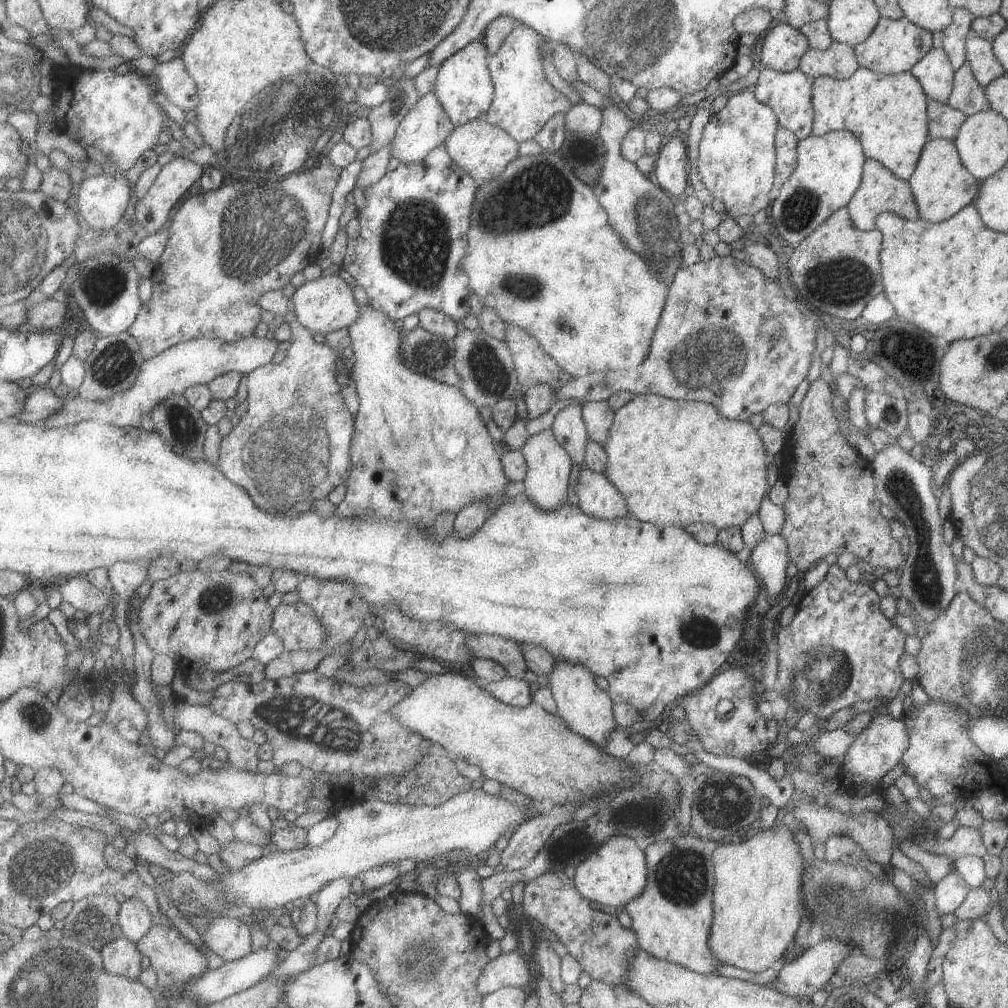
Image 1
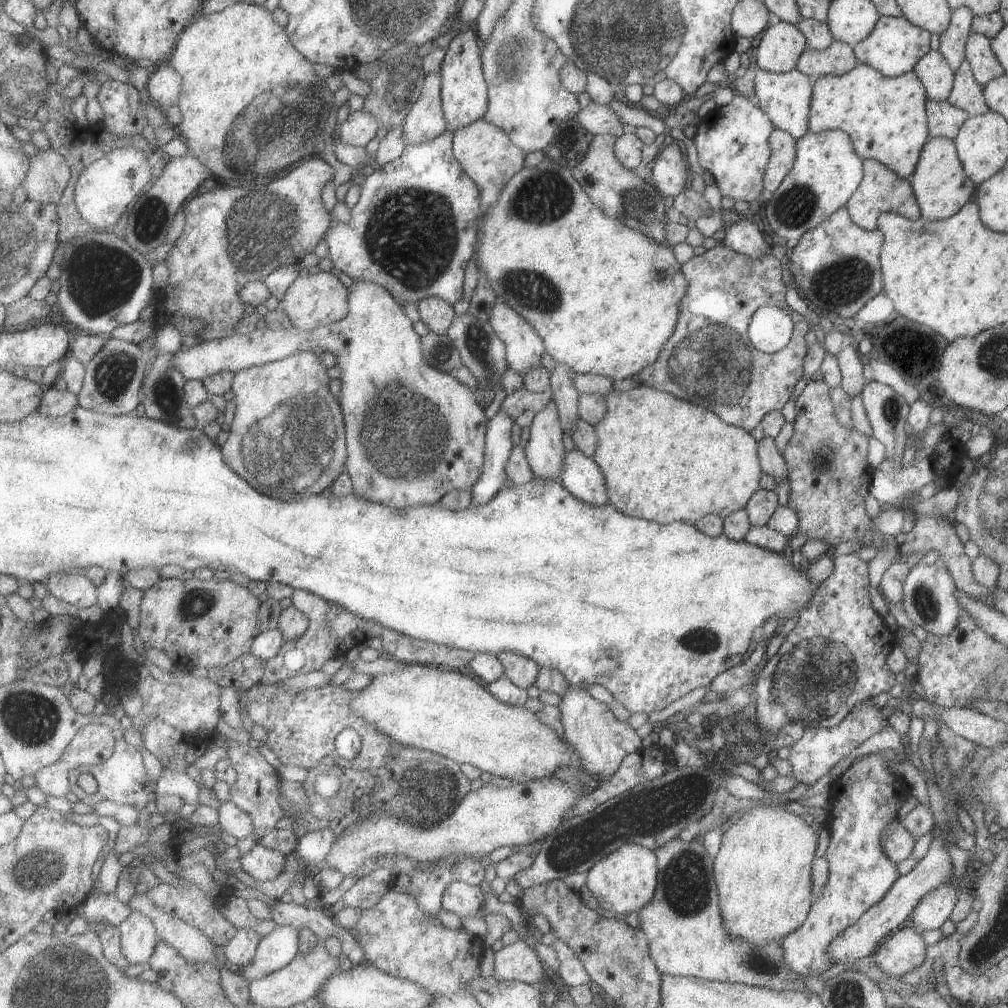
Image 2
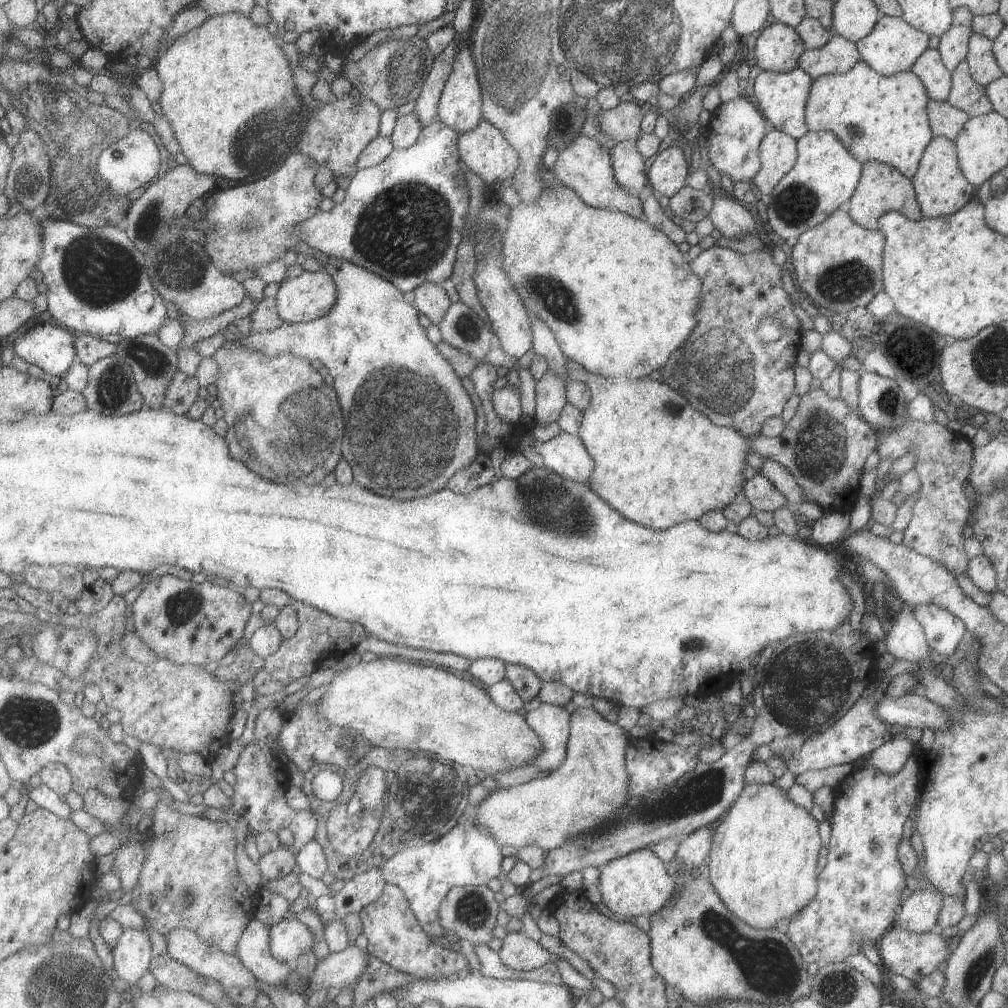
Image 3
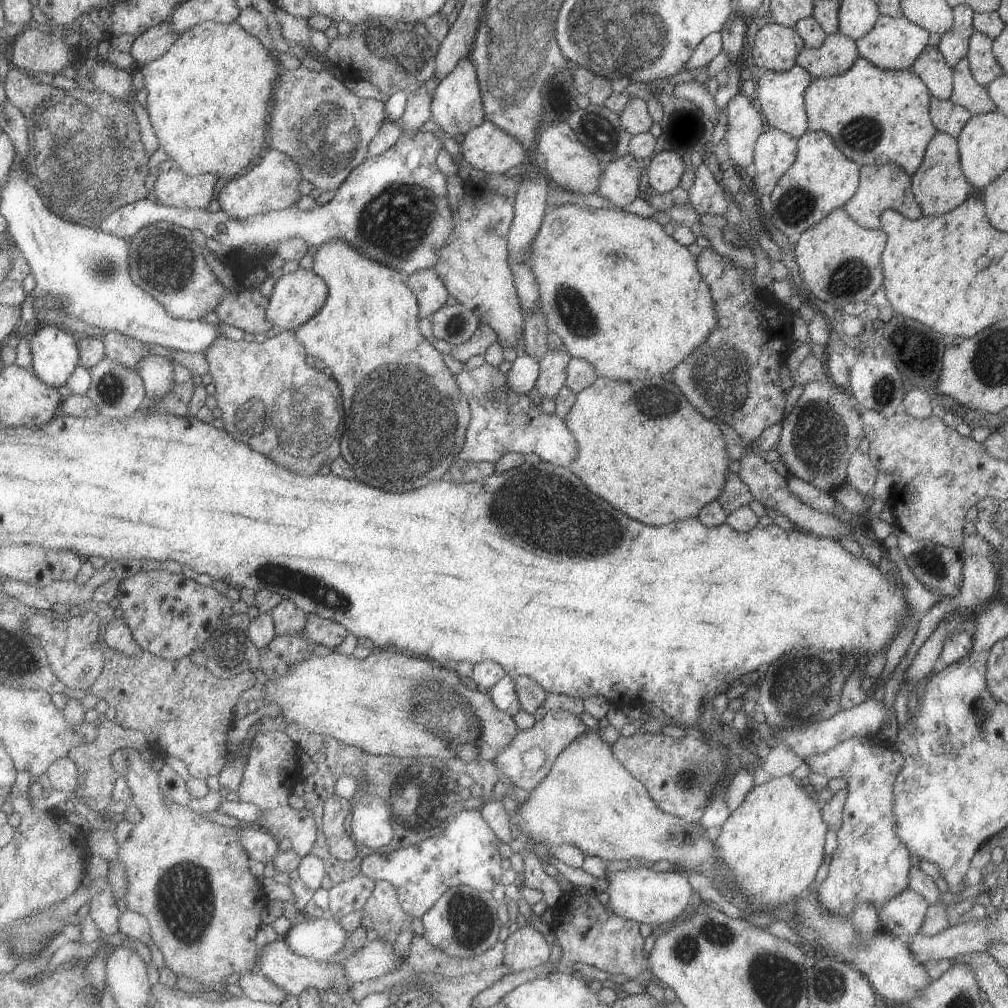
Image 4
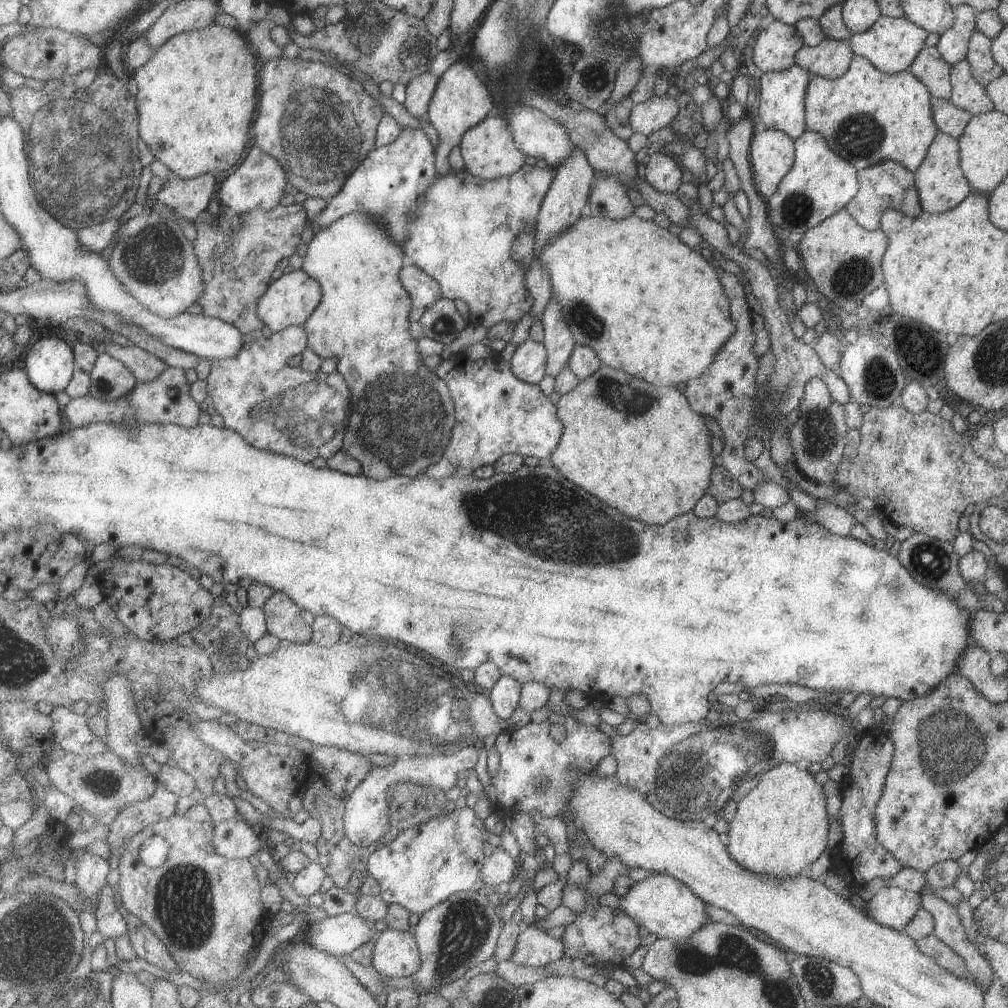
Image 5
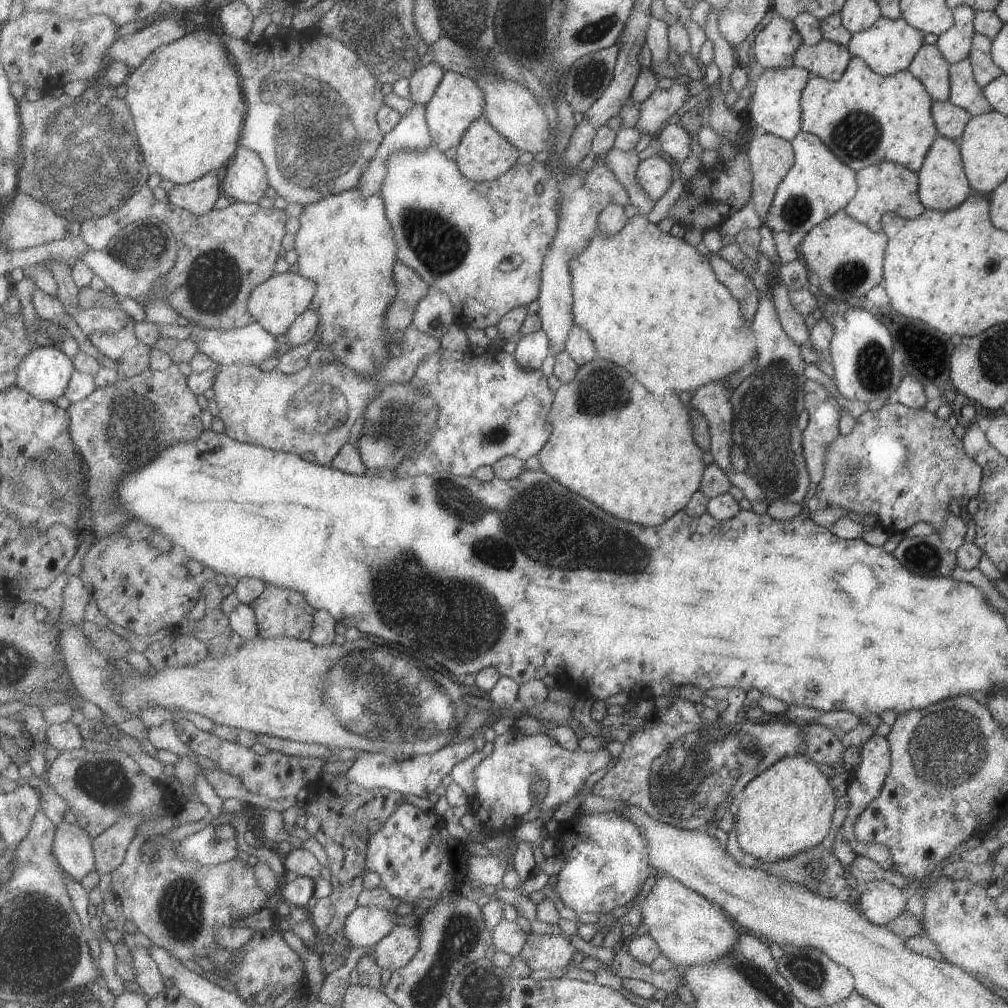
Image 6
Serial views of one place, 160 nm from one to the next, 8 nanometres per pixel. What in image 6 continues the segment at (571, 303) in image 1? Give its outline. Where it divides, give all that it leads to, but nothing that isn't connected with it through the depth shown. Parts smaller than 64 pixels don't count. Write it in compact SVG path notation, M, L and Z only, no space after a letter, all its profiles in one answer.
M641 214L628 218L621 230L618 230L615 234L606 235L599 230L595 230L592 236L588 238L585 248L567 261L572 288L572 321L588 334L600 359L613 362L621 368L625 366L625 370L631 372L633 378L641 386L645 386L651 394L661 396L665 390L671 390L671 392L677 392L677 394L679 390L693 394L695 388L703 386L706 382L727 378L737 372L756 354L755 335L750 327L751 323L747 323L741 318L740 304L732 297L727 288L716 279L715 273L707 260L708 258L705 255L701 255L695 247L689 245L683 238L673 237L666 231L665 226L651 223Z

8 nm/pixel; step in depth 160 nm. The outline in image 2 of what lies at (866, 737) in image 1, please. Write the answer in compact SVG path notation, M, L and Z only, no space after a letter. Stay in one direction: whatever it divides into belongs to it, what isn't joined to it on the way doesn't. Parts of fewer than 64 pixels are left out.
M877 753L851 761L849 767L842 772L840 779L839 802L830 808L826 820L826 831L829 836L827 850L823 858L828 864L827 882L821 888L821 894L814 898L808 916L801 922L801 926L791 930L780 941L785 964L789 966L791 972L803 976L817 976L831 968L834 963L831 962L831 958L827 954L827 947L831 944L831 940L837 938L837 934L841 934L845 928L851 927L853 922L858 920L873 904L877 904L891 888L893 882L899 878L895 864L881 852L879 836L881 836L881 830L889 822L898 818L901 805L910 796L907 785L897 782L898 777L887 770L885 758Z

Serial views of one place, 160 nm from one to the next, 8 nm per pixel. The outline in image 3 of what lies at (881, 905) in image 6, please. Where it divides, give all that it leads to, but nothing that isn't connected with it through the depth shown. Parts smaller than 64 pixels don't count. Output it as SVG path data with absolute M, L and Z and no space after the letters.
M937 890L908 893L899 906L899 918L894 918L899 928L913 933L936 931L937 914L941 910L943 895Z

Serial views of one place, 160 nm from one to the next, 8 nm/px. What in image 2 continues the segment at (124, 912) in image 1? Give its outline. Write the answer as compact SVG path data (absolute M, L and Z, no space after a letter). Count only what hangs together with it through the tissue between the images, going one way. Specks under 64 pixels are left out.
M133 910L133 914L118 928L122 933L123 952L128 962L131 965L139 964L144 968L149 968L149 960L155 954L160 941L153 920L145 914Z

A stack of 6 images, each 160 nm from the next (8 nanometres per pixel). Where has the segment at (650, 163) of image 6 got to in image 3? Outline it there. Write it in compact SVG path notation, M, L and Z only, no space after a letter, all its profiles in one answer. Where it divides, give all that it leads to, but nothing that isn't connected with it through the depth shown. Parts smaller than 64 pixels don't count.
M670 147L659 152L647 170L648 188L662 200L668 200L686 183L687 166L682 150Z

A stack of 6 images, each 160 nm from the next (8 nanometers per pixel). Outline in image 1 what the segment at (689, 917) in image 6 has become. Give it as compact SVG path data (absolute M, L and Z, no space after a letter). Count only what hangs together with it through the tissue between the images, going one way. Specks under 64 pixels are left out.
M613 836L605 840L605 844L597 846L597 850L589 854L589 858L577 864L572 882L582 898L602 906L613 906L619 911L629 900L637 898L647 884L647 864L643 848L629 837Z

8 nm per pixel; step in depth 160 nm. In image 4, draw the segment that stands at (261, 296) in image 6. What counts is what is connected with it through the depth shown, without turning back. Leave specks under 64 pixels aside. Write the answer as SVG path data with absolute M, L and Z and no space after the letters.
M299 268L296 272L285 274L278 280L267 310L268 319L273 322L275 331L289 331L290 329L296 331L310 322L313 316L320 314L327 300L329 300L327 282L312 269Z

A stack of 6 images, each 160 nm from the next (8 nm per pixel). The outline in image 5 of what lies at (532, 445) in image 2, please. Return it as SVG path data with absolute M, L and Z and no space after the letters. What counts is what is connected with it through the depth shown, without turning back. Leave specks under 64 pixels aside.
M553 297L545 305L541 323L544 329L542 343L546 350L544 375L555 378L556 374L559 374L561 369L566 366L575 342L562 317L560 306Z

